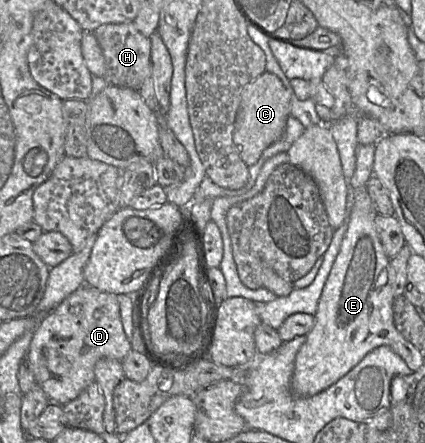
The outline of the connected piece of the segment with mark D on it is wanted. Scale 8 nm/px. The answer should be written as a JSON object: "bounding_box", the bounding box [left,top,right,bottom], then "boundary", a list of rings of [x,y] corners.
{"bounding_box":[27,284,131,405],"boundary":[[[85,284],[37,322],[27,352],[27,365],[50,403],[64,405],[95,381],[94,367],[99,359],[108,357],[121,361],[130,350],[131,343],[123,330],[117,295]]]}

